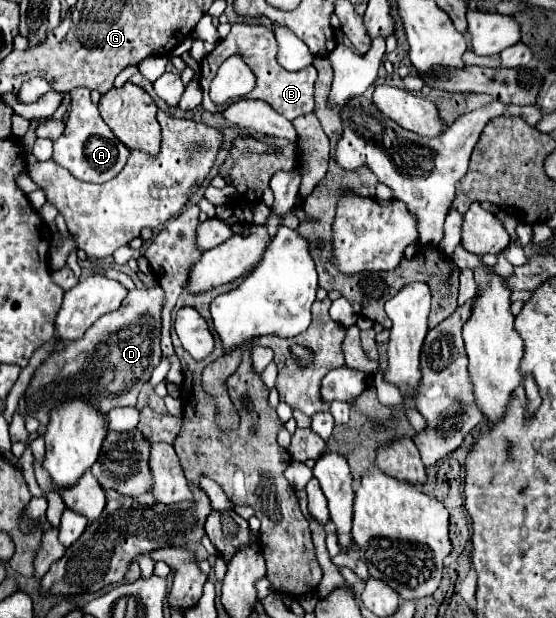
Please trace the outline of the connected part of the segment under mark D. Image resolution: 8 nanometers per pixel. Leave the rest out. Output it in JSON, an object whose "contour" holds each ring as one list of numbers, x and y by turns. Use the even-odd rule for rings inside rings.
{"contour":[[133,289,117,311,97,319,81,339,53,351,33,373,25,391,25,413,35,417,41,427,49,421,49,411,67,395,87,395,103,411,113,407,135,407,141,387,149,381,151,371,161,357,161,303,163,289]]}

